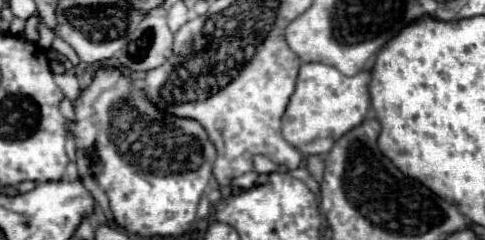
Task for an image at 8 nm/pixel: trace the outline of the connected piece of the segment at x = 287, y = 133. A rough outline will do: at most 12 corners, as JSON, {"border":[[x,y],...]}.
{"border":[[304,63],[282,137],[328,153],[364,121],[370,71]]}

